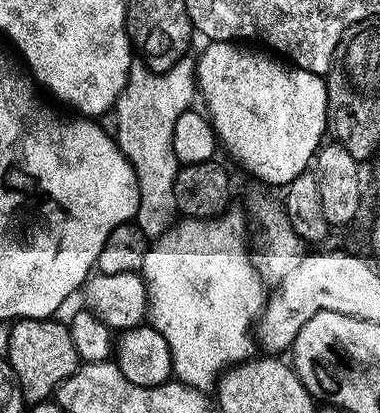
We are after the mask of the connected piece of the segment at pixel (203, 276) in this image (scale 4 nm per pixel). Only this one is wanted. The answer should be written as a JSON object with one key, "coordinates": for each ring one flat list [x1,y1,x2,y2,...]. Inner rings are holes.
{"coordinates":[[234,209,228,210,222,215,215,216,214,219,188,219,176,222,168,227,167,232,158,236,148,246,147,256,144,259,144,265,141,270,143,279,147,283,147,306,149,308,150,326,158,330,169,345,169,353,172,355,173,375,180,383,185,383,204,393,210,392,216,386,217,380,228,367,232,366,233,361,246,361,256,354,257,339,253,334,253,328,257,320,263,313,265,306,265,284,260,278,256,265,253,262,252,252,247,252,247,223,238,215]]}

